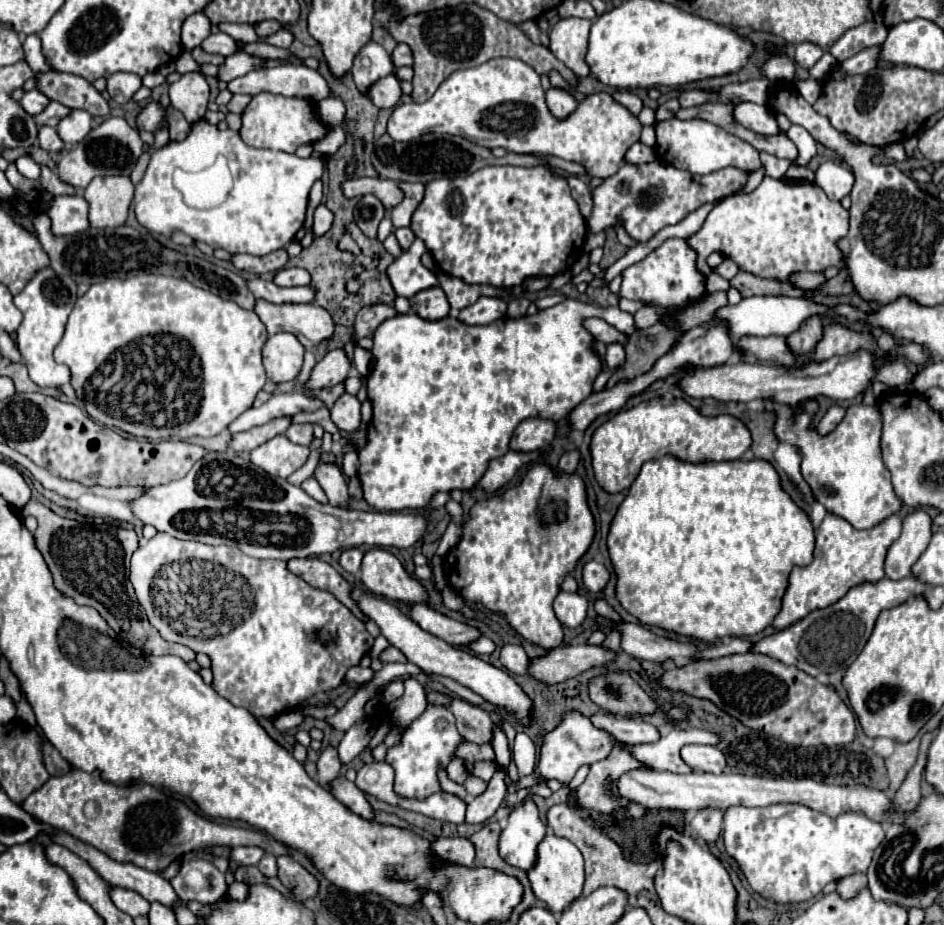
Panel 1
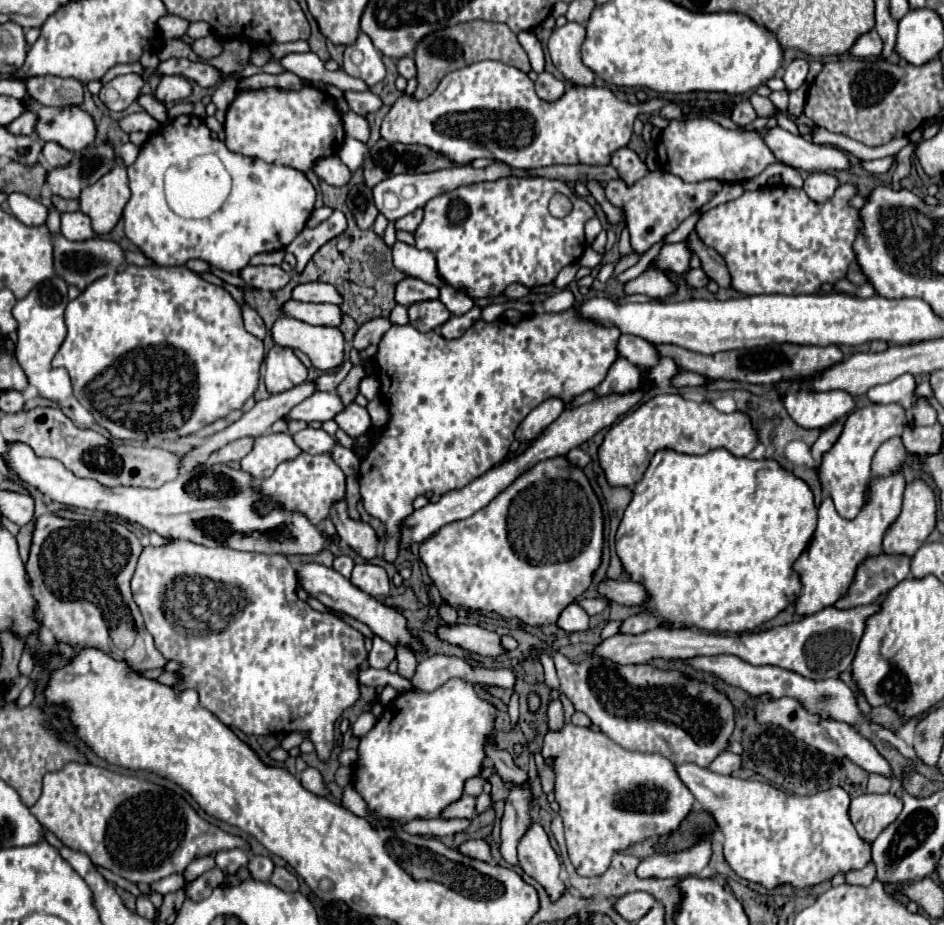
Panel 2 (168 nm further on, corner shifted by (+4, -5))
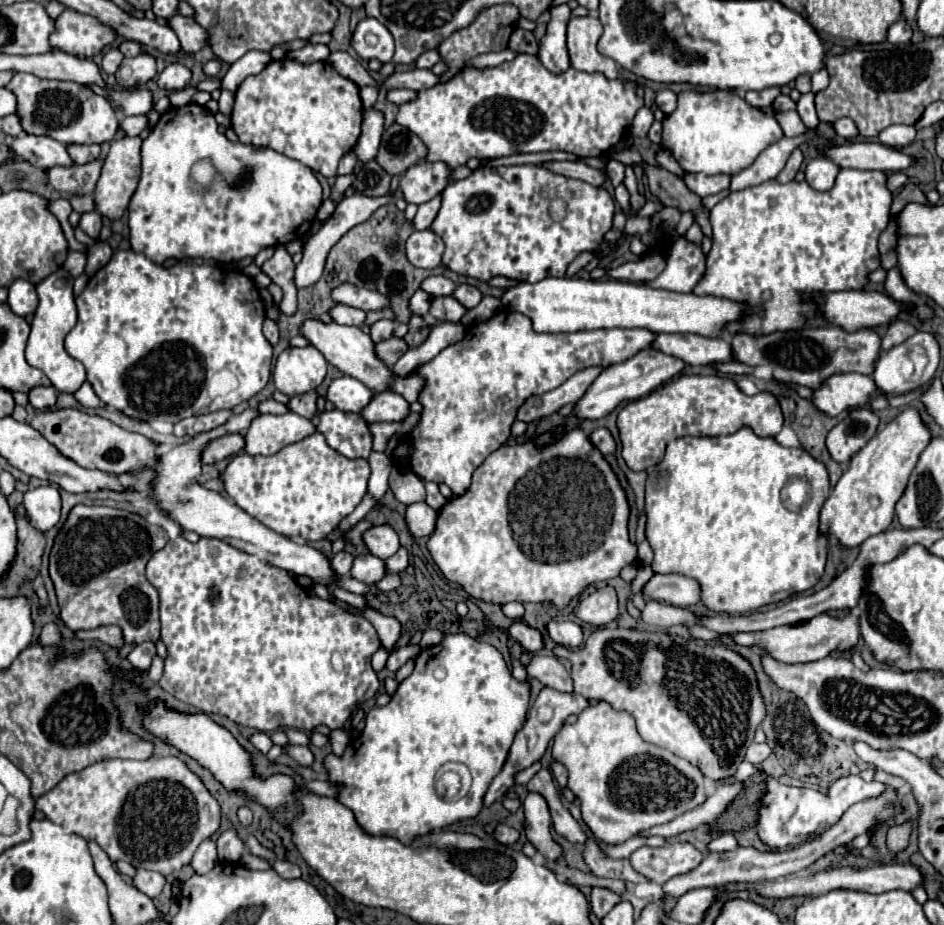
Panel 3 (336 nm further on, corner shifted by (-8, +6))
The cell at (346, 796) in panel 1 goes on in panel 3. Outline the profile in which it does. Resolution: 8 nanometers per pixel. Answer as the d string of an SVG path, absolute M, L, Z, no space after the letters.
M288 744L288 750L286 750L300 766L310 766L314 762L314 754L310 752L308 746L292 746Z

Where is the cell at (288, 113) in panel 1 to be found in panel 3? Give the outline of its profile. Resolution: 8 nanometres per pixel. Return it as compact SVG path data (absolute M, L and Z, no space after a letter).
M284 58L270 62L260 74L248 76L236 90L236 102L232 112L232 128L238 134L242 144L250 146L268 146L288 158L294 158L314 172L330 178L336 176L338 160L350 152L360 136L362 124L362 100L358 94L358 86L340 76L330 62L314 62L300 64L296 60Z

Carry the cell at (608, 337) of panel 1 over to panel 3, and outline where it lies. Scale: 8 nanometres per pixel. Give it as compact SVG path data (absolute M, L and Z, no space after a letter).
M656 334L652 348L682 358L688 364L712 364L712 362L730 362L732 348L726 336L722 338L704 338L698 334Z

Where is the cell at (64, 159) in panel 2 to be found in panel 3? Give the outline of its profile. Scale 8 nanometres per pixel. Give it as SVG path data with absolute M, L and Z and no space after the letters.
M68 144L68 154L74 160L74 164L86 164L100 156L98 144Z

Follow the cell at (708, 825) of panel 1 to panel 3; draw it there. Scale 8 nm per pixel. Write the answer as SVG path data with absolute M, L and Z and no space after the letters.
M686 842L666 844L662 848L644 846L630 856L634 870L658 884L664 884L678 874L694 870L702 860L702 852Z

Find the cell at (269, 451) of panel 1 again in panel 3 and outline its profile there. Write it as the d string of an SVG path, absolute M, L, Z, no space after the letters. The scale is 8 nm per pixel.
M294 412L282 416L262 414L246 430L246 452L250 456L270 456L288 444L300 442L316 432L314 424Z

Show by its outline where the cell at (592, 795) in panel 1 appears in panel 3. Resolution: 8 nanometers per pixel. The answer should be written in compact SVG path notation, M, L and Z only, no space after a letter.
M606 702L588 706L574 724L562 726L554 738L552 756L568 770L568 788L580 800L582 820L608 846L624 844L648 828L668 824L706 800L704 774L696 766L644 742L636 732L634 718L616 712Z

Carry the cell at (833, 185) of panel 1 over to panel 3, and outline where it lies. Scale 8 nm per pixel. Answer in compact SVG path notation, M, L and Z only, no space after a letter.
M818 156L806 166L806 182L816 190L826 192L834 186L838 172L840 172L840 168L834 162L830 162L824 156Z

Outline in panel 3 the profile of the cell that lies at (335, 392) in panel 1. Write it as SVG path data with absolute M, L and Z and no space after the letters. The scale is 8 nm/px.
M388 338L388 340L382 340L376 344L376 356L380 356L384 360L384 364L388 364L388 368L392 368L406 350L408 350L408 346L402 338Z

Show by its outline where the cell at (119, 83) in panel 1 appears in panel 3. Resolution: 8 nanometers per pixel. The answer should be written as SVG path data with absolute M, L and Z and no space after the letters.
M140 54L136 58L124 58L116 72L116 82L122 88L142 88L156 76L156 60L152 54Z

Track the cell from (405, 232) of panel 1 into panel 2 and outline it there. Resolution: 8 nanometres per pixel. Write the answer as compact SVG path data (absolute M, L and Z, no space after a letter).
M396 241L394 243L394 265L398 271L406 273L408 277L416 277L420 281L426 281L434 287L442 287L444 279L436 271L436 259L434 253L424 249L416 249L414 245L406 245Z

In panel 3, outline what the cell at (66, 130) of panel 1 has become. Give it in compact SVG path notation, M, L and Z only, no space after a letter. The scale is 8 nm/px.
M16 74L6 86L18 98L18 114L22 128L28 134L44 134L62 144L104 144L110 142L118 130L116 112L104 96L76 82L40 80L32 74Z

